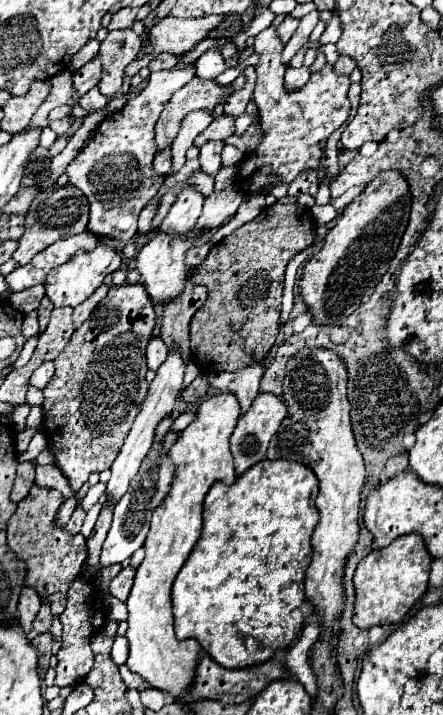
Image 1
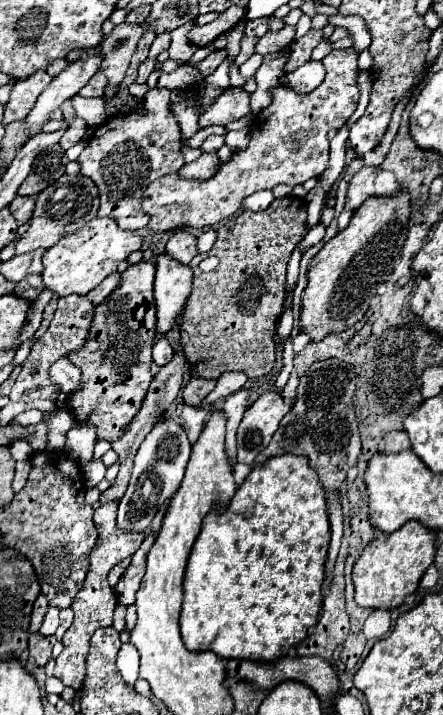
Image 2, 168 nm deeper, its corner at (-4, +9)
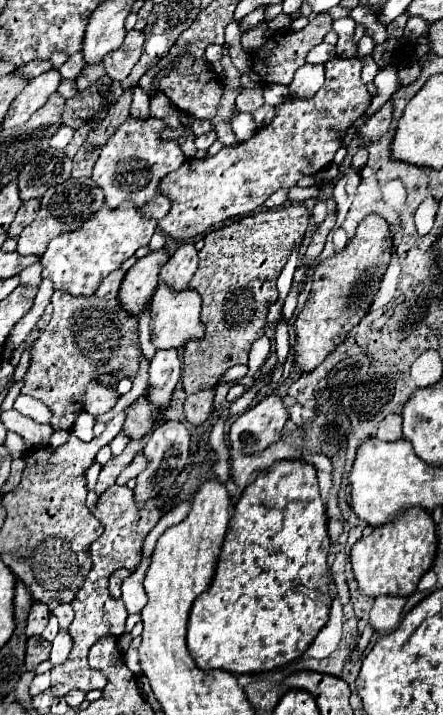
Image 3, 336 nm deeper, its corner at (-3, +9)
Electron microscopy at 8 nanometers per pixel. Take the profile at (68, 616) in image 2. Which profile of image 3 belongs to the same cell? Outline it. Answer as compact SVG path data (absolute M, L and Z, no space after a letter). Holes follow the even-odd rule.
M71 604L57 606L57 608L53 610L53 614L57 616L57 620L59 620L59 628L61 628L61 630L69 628L69 624L73 622L73 608L71 608Z

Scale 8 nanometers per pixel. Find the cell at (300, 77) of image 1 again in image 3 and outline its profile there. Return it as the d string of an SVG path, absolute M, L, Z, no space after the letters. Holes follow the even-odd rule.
M305 64L295 72L293 82L289 84L289 92L297 98L311 98L325 82L323 64Z

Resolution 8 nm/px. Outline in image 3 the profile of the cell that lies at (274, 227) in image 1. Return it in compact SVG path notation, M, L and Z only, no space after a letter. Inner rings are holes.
M283 204L205 234L205 246L199 252L199 268L189 282L189 288L197 290L203 298L201 322L205 336L187 342L183 348L181 384L187 394L215 388L227 368L247 364L251 344L265 334L269 304L277 300L275 280L293 244L305 236L307 224L309 210L303 204Z

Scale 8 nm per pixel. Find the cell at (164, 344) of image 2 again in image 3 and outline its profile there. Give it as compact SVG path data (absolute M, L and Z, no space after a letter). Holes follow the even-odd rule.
M175 348L157 350L149 368L149 400L165 410L171 404L171 392L181 378L181 360Z

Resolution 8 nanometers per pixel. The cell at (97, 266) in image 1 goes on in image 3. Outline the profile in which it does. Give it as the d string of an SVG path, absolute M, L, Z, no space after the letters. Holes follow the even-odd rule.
M131 200L109 210L103 206L89 218L81 228L65 232L49 242L45 254L41 256L43 278L49 278L55 290L69 292L73 296L91 296L101 280L117 270L137 248L147 246L157 228L155 220L145 220L133 206Z

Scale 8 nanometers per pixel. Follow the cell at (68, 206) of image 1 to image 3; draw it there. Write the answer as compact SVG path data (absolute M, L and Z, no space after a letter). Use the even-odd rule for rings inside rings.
M71 176L67 182L63 182L59 186L51 186L51 190L47 190L47 194L41 198L41 208L39 208L35 222L31 222L31 226L23 228L23 232L19 236L17 252L23 256L43 254L47 250L49 240L57 238L63 232L79 228L87 218L91 218L91 214L95 214L95 210L99 210L99 206L103 206L103 200L105 200L103 190L99 186L95 186L91 178L73 178Z

